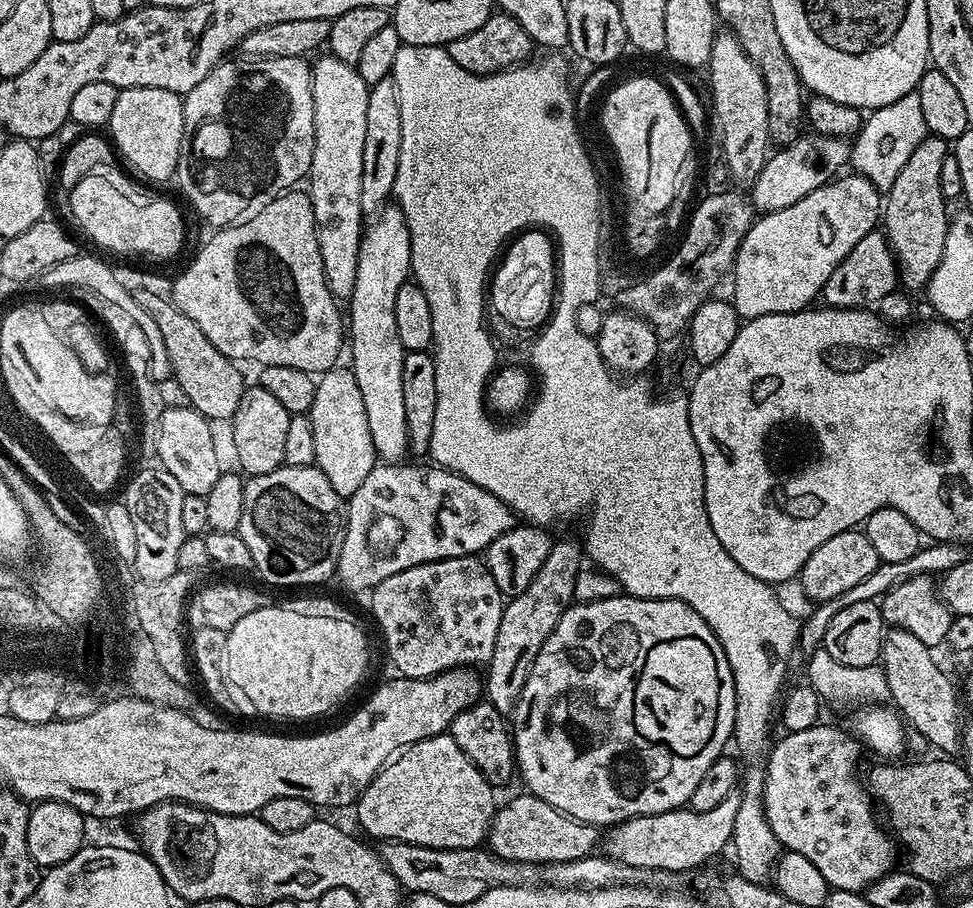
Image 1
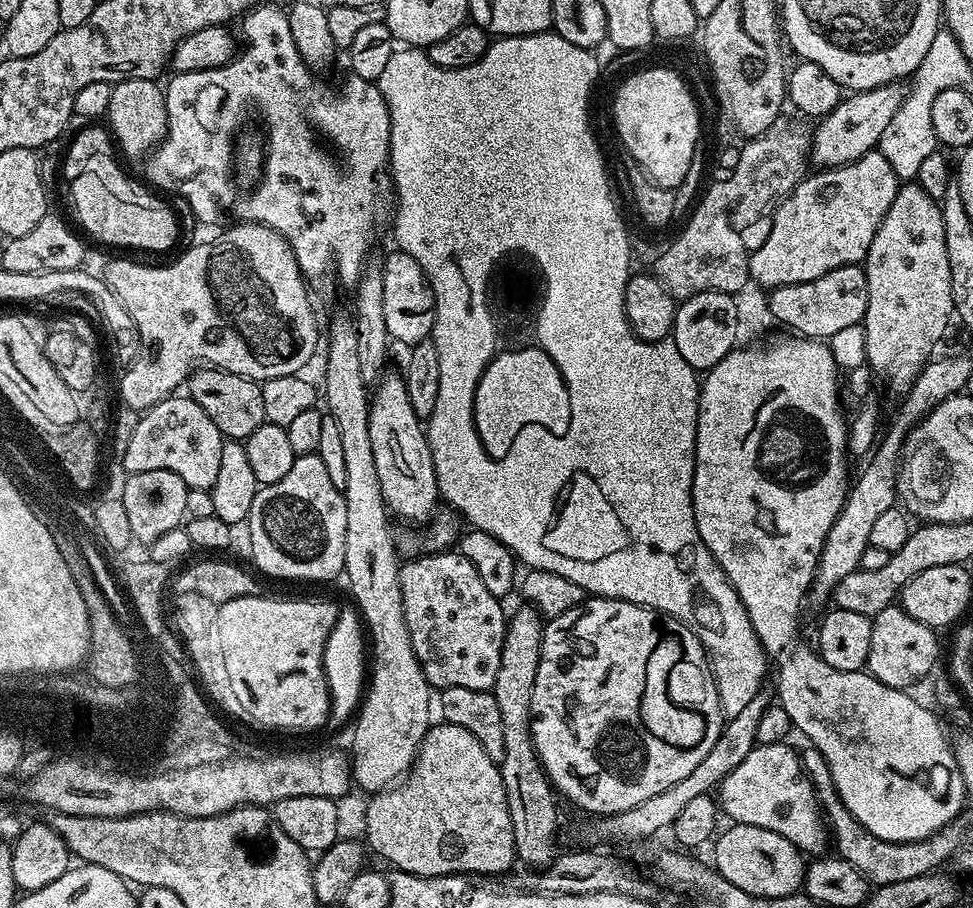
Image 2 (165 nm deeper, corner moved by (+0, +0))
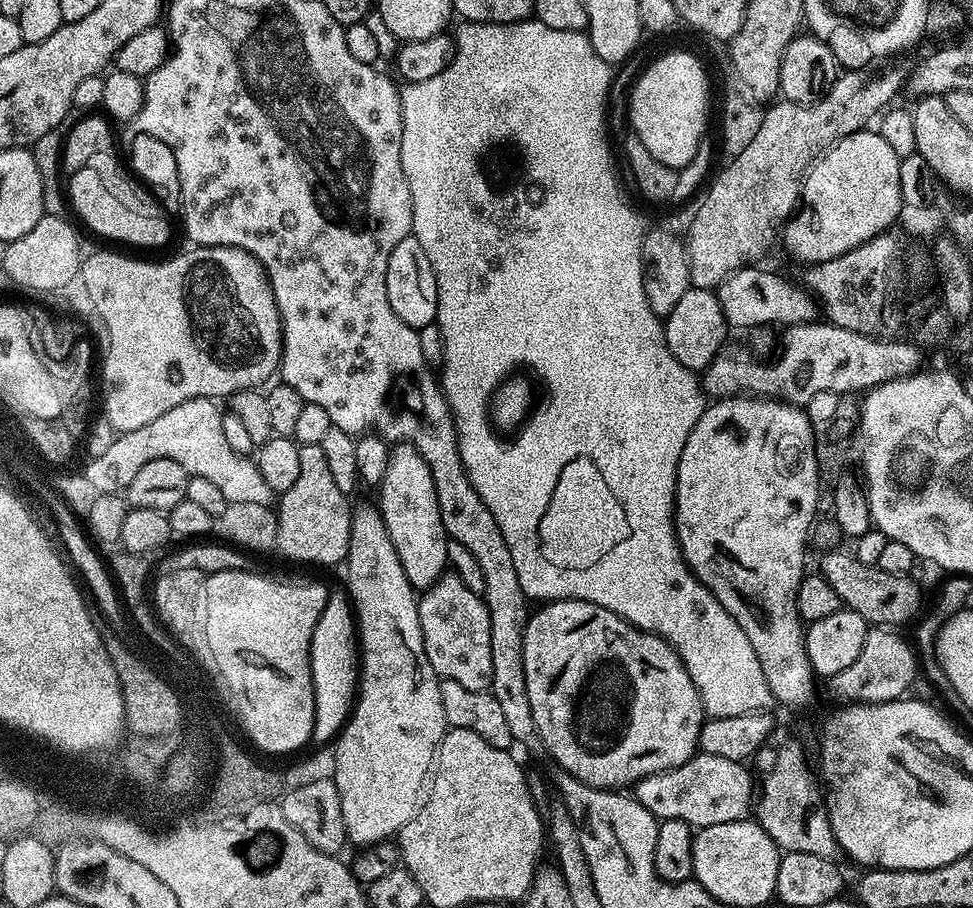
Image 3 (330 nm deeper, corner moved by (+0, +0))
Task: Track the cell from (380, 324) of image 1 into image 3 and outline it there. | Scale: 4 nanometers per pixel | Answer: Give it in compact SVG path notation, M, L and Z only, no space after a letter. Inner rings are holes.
M396 446L388 453L386 474L378 486L380 517L384 519L390 542L398 550L398 562L406 570L406 578L417 590L429 588L439 576L445 575L448 562L448 531L442 526L438 494L430 466L412 448Z

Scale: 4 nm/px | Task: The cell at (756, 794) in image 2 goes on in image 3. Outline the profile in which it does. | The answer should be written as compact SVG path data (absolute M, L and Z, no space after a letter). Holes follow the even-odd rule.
M697 751L695 756L690 757L682 766L671 768L665 772L655 772L646 778L636 781L634 795L650 814L656 816L657 821L681 820L692 825L693 829L699 830L706 826L718 826L722 822L734 822L743 820L754 808L754 776L749 765L739 760L722 758L718 754Z

